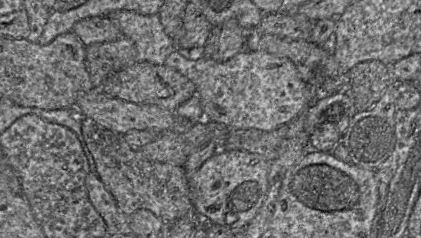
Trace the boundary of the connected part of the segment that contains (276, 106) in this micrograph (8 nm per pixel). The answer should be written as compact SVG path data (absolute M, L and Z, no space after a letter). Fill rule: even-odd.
M175 48L165 65L189 78L196 87L204 119L222 123L231 129L272 131L296 118L317 98L314 88L299 74L296 65L286 57L265 51L243 49L224 62L205 56L197 59Z

